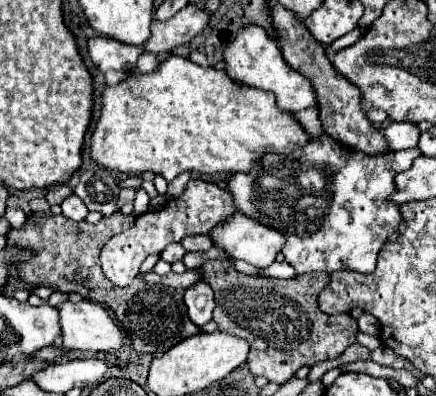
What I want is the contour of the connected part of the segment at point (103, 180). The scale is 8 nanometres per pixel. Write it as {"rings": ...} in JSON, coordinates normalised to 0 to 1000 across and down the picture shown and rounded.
{"rings":[[[200,429],[186,439],[181,465],[172,470],[172,490],[195,510],[195,520],[232,535],[236,545],[255,545],[273,530],[273,480],[273,465],[245,429]]]}

